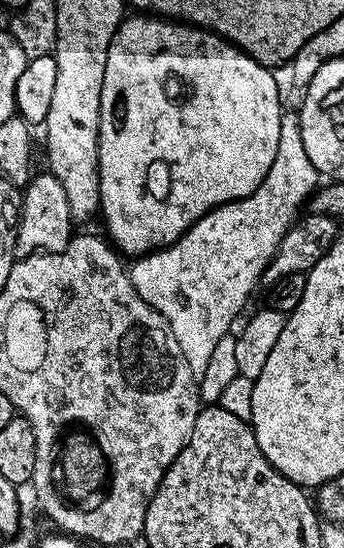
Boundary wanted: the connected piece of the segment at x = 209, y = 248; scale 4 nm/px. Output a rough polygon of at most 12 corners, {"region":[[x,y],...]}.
{"region":[[296,112],[251,195],[137,257],[194,377],[318,185]]}

